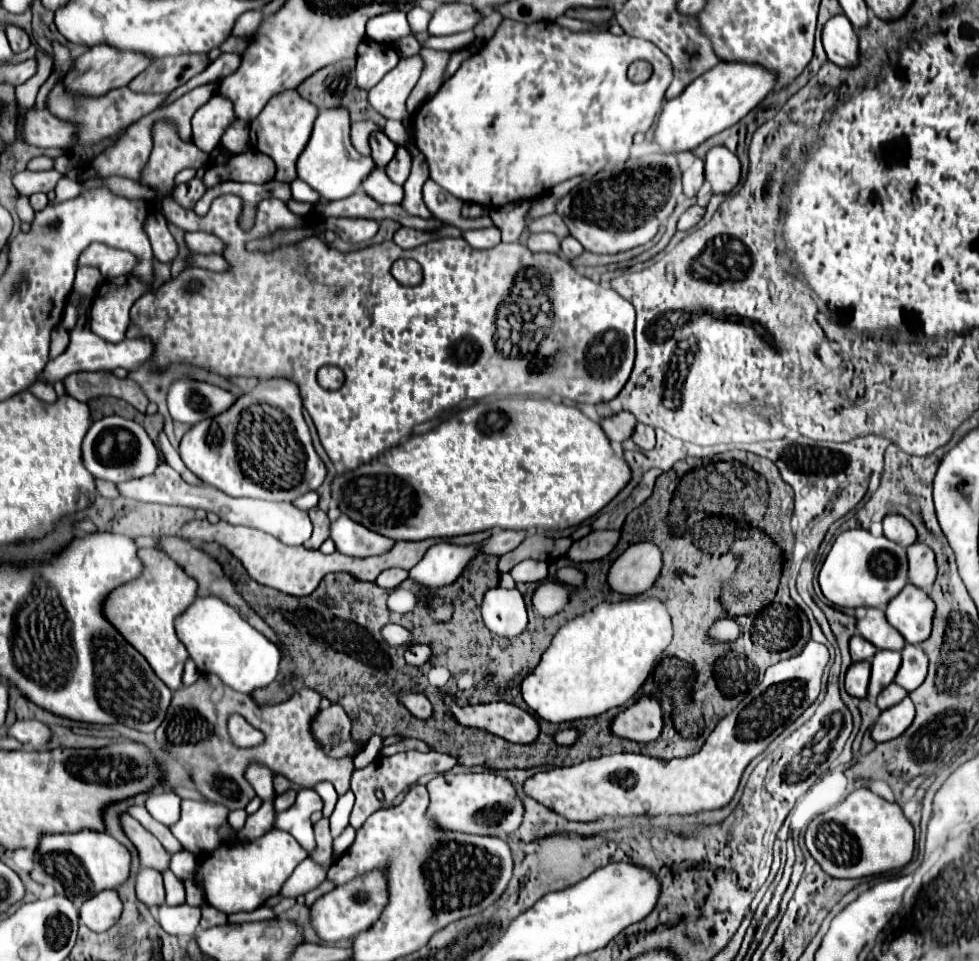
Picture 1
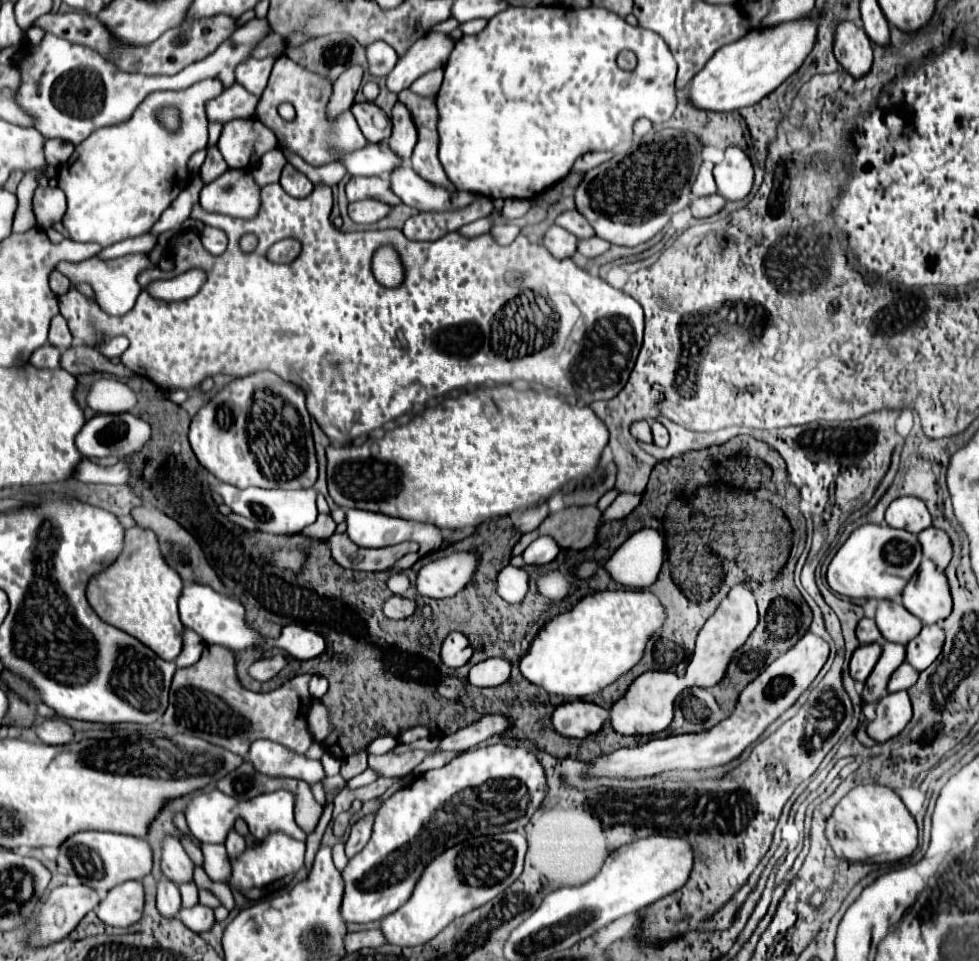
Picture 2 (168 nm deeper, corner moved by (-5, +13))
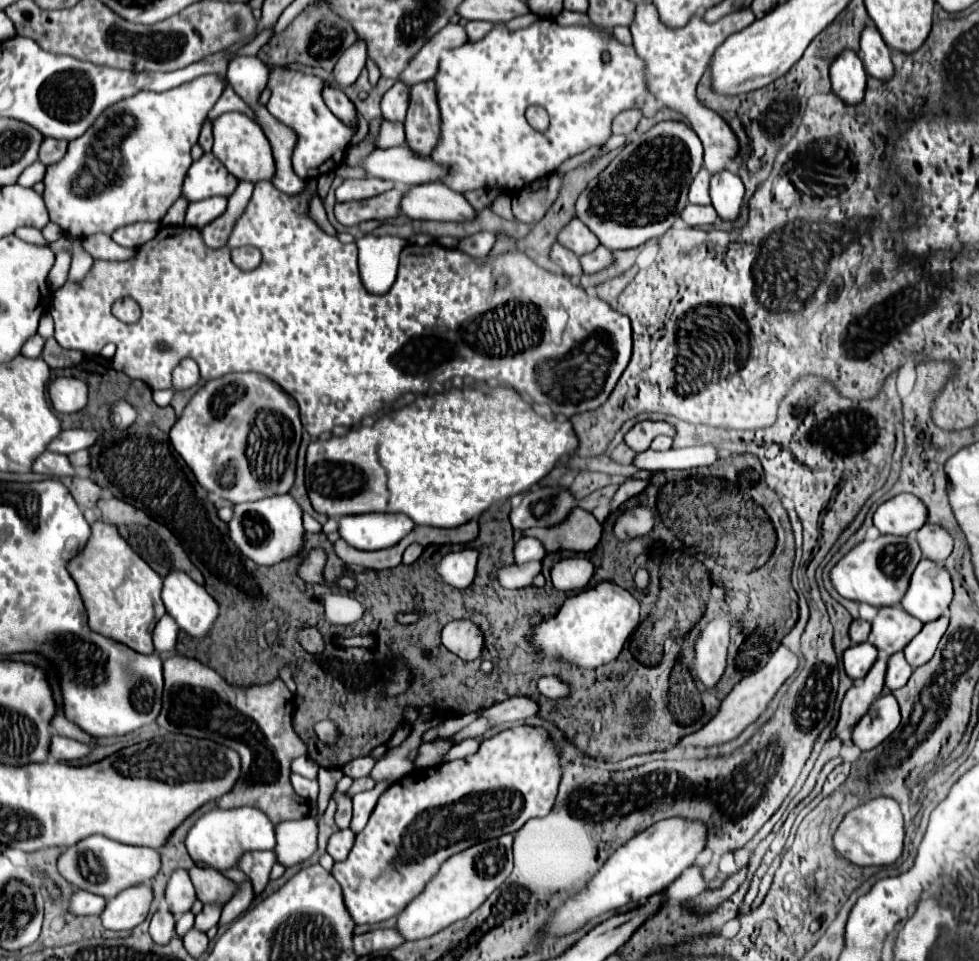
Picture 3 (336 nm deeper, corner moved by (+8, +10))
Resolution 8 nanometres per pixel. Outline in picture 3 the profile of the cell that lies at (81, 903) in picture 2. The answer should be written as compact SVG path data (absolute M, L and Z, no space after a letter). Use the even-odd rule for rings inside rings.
M74 889L70 897L70 913L74 915L100 915L106 905L106 899L88 891Z

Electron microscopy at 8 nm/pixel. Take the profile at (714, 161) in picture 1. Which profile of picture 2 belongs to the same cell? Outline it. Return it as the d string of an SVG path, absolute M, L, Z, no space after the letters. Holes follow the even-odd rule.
M729 146L725 150L725 158L713 170L717 190L725 200L739 202L753 188L753 166L745 152L737 146Z

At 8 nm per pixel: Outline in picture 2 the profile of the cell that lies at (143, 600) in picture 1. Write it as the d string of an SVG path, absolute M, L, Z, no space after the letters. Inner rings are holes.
M141 526L125 530L125 544L117 560L91 576L87 586L87 600L97 616L135 636L149 646L163 660L175 660L181 652L183 624L178 612L178 599L183 582L175 570L171 570L159 552L157 536Z

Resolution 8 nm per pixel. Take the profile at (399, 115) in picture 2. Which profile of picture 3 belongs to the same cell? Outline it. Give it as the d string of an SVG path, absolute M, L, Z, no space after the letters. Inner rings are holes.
M394 83L380 101L382 119L392 123L402 123L406 117L406 109L408 109L408 85Z

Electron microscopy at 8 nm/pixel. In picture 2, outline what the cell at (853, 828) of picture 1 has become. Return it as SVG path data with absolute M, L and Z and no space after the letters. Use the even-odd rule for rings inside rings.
M867 784L853 788L837 804L827 822L827 838L835 854L847 862L897 862L911 856L917 848L917 824L891 788Z

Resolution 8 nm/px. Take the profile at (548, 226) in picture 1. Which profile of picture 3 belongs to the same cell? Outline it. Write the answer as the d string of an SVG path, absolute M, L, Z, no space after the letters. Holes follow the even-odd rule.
M572 219L568 225L564 225L560 229L558 243L568 247L570 251L574 251L576 255L590 253L592 249L596 249L600 245L598 237L580 219Z

